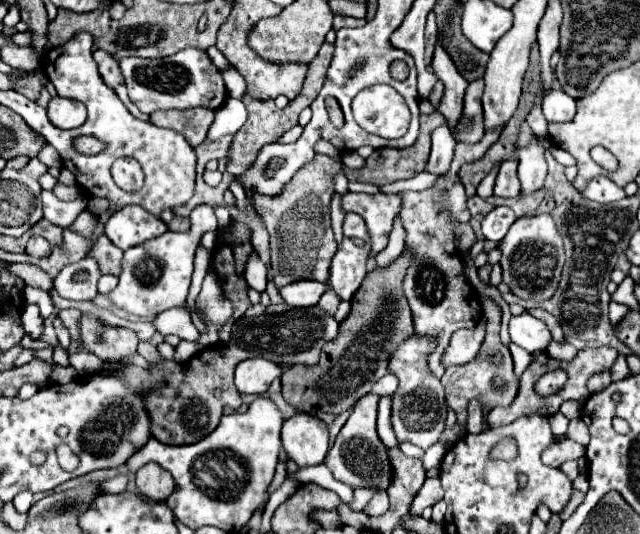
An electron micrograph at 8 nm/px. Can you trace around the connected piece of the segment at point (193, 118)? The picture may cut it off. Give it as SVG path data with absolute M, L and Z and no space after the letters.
M208 108L196 110L156 110L150 114L150 122L162 128L180 132L186 142L196 148L206 138L206 132L214 120L214 112Z

